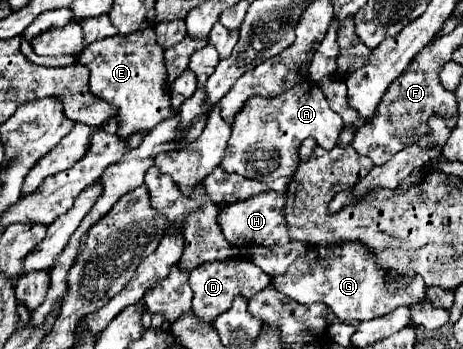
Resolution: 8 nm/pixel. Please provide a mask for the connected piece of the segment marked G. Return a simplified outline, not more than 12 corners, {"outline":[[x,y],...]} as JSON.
{"outline":[[361,244],[307,252],[275,286],[327,304],[343,322],[409,306],[437,330],[445,310],[423,306],[421,276],[397,292]]}

